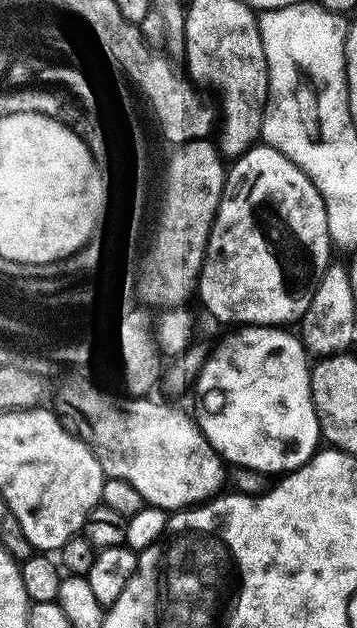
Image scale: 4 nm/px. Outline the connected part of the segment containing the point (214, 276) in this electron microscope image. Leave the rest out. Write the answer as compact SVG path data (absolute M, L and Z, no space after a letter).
M257 143L251 149L241 153L236 165L236 182L231 182L230 192L220 201L220 209L216 212L216 221L212 224L212 233L208 237L208 251L204 255L204 266L200 268L200 279L198 282L198 298L204 304L203 308L213 313L222 323L237 321L240 327L288 327L291 321L299 322L306 315L310 303L320 286L320 280L328 270L330 258L334 252L332 236L328 230L328 216L322 195L318 187L293 161L282 151L278 151L273 145Z

